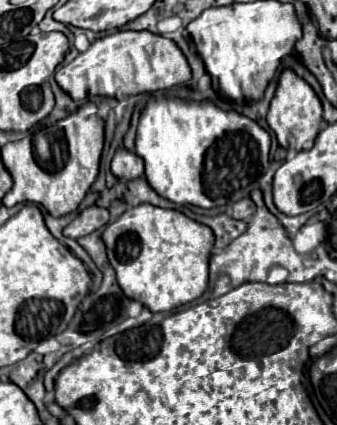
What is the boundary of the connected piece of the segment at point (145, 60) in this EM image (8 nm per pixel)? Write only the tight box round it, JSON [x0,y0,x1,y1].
[56,30,192,100]

